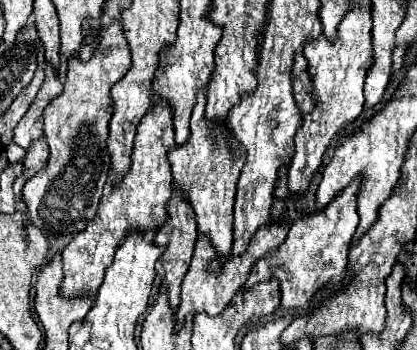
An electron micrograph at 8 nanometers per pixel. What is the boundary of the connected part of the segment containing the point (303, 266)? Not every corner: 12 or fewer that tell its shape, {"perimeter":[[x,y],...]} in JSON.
{"perimeter":[[359,179],[293,223],[243,289],[277,279],[283,309],[309,309],[347,267]]}

